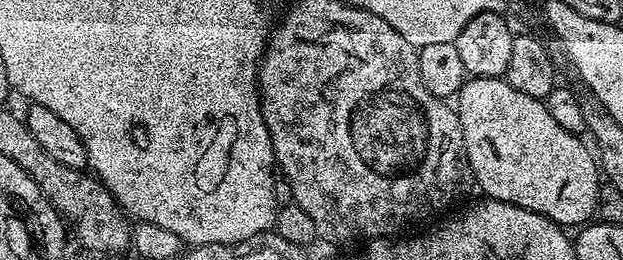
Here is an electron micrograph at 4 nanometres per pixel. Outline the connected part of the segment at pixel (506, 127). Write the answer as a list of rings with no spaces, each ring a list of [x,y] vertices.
[[[468,77],[457,95],[458,102],[463,148],[471,165],[471,177],[488,199],[544,214],[564,228],[582,227],[596,217],[600,163],[594,153],[587,151],[580,135],[565,132],[549,116],[546,101],[517,92],[503,78]]]

